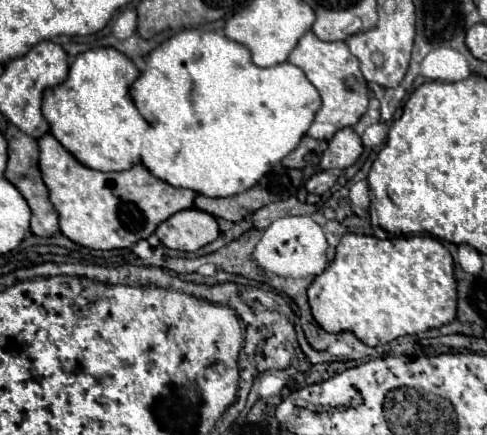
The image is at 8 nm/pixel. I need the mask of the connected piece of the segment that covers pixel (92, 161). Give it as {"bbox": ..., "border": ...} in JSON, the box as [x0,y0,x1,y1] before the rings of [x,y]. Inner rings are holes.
{"bbox":[43,48,149,172],"border":[[[91,48],[75,58],[75,62],[69,66],[69,76],[65,82],[47,88],[43,94],[43,116],[51,126],[51,134],[61,142],[69,154],[73,154],[83,166],[101,170],[101,172],[117,172],[117,170],[129,170],[131,166],[141,162],[141,142],[143,142],[143,132],[149,128],[149,124],[141,118],[137,112],[131,96],[129,96],[129,86],[133,80],[139,76],[139,70],[135,64],[121,54],[115,48]]]}

